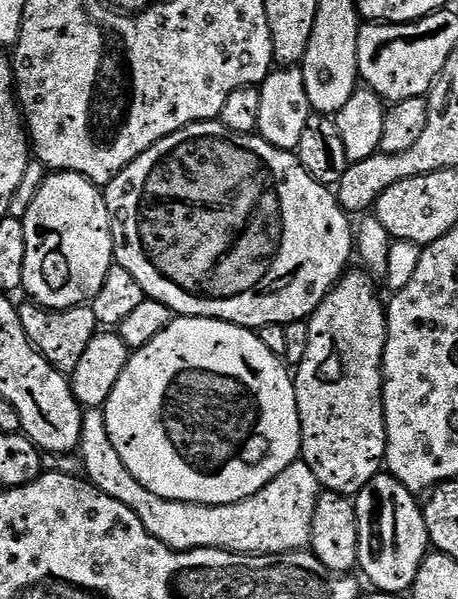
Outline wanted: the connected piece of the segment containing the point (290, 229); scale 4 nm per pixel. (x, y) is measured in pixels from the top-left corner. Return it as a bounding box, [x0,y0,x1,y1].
[103,119,354,330]

